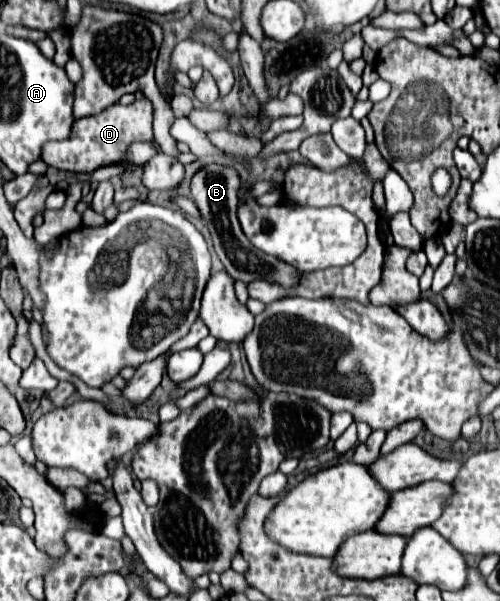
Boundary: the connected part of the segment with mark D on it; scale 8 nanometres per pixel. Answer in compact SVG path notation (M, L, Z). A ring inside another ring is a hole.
M141 97L131 105L115 103L97 115L75 119L71 135L65 141L49 141L43 145L41 159L55 169L71 173L93 173L95 169L105 165L125 163L125 171L119 177L125 187L137 187L141 185L143 165L127 161L127 149L135 141L151 141L153 137L151 125L153 125L153 105L147 97Z

